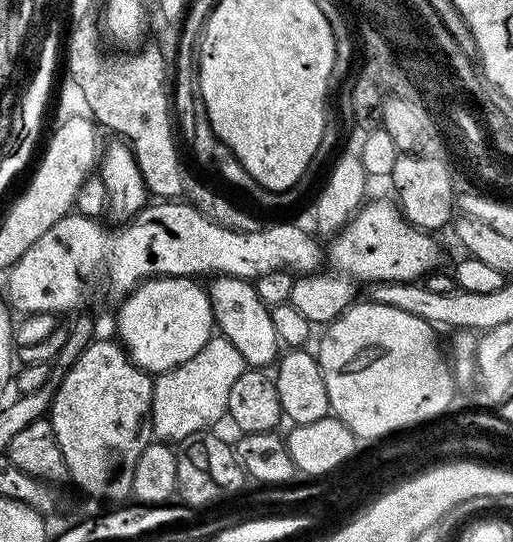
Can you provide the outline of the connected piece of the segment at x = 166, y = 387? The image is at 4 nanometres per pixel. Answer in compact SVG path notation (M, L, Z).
M213 335L205 347L193 355L192 359L171 368L167 372L158 374L153 380L153 403L151 404L151 432L152 436L161 443L177 445L189 435L204 432L215 427L221 419L226 418L230 388L237 383L239 375L247 368L244 356L237 347L229 343L222 335Z

